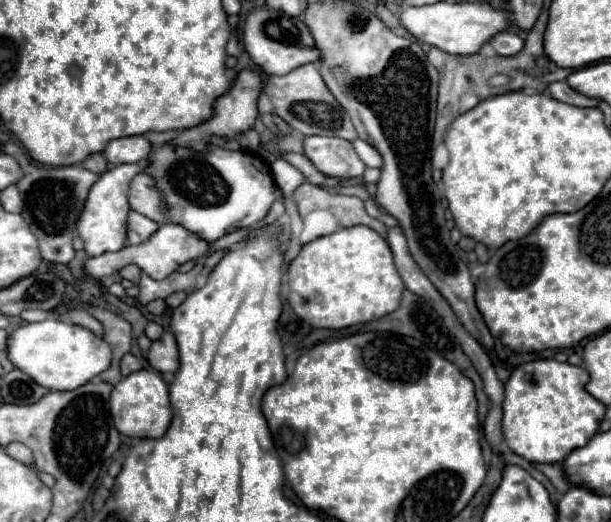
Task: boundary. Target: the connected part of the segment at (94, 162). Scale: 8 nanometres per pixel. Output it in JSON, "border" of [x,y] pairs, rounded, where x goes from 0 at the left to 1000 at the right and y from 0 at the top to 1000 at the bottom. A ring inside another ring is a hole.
{"border":[[[155,293],[155,297],[146,297],[136,312],[133,312],[136,320],[142,320],[146,328],[152,328],[152,331],[159,331],[159,335],[165,335],[165,331],[172,331],[172,324],[175,324],[175,308],[172,308],[172,301],[165,297],[165,293]]]}

